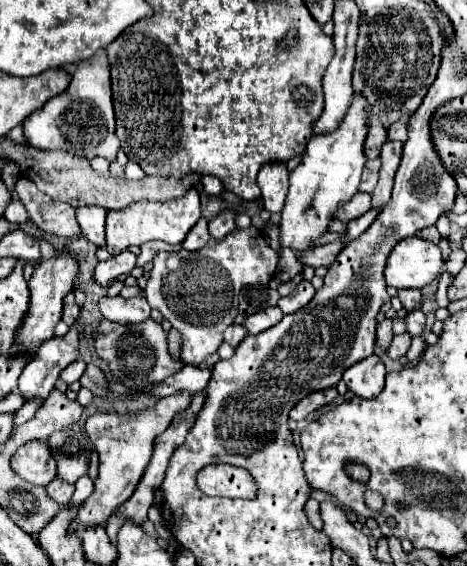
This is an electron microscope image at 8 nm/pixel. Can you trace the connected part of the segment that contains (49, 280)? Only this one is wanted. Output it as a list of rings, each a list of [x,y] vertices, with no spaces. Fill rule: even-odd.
[[[58,250],[56,258],[40,260],[28,286],[30,286],[30,314],[26,316],[26,326],[22,328],[22,342],[36,350],[46,338],[54,336],[54,326],[62,316],[62,298],[74,288],[74,278],[78,274],[78,258],[68,250]]]

